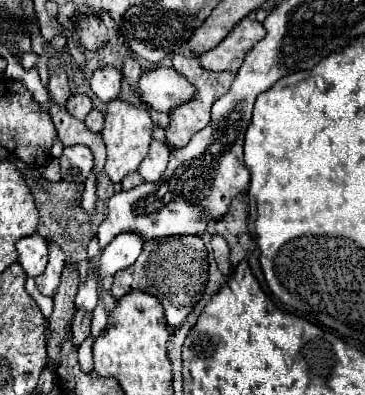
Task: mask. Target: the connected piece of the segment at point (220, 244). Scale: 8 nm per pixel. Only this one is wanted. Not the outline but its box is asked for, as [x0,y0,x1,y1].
[211,233,229,275]

